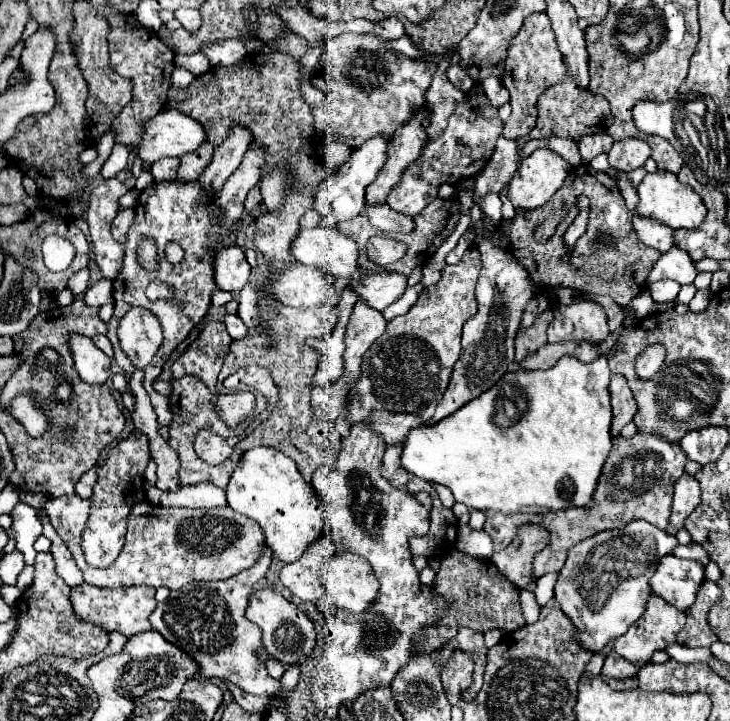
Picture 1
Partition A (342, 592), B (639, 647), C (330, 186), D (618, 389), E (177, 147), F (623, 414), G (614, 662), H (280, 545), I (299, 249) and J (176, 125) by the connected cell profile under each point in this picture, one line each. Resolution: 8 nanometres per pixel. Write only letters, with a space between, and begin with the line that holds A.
A
B
C
D F
E J
G
H
I

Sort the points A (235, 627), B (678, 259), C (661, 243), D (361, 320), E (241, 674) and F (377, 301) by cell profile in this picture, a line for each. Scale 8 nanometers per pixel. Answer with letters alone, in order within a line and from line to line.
A E
B
C
D
F

